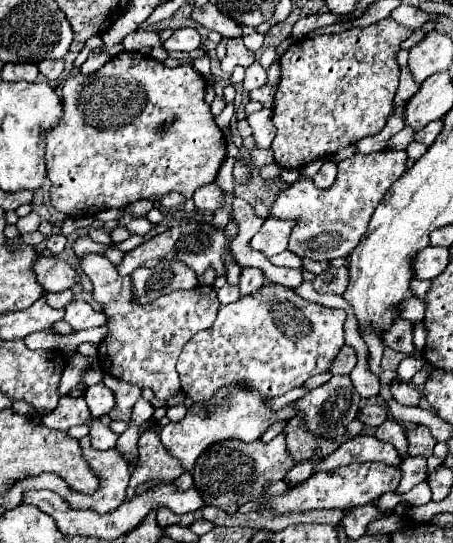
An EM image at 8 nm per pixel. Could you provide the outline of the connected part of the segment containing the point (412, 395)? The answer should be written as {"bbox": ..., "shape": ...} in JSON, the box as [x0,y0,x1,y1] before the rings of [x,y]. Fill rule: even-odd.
{"bbox":[390,382,420,406],"shape":[[[394,382],[390,384],[392,398],[404,406],[416,406],[420,400],[420,392],[410,382]]]}

